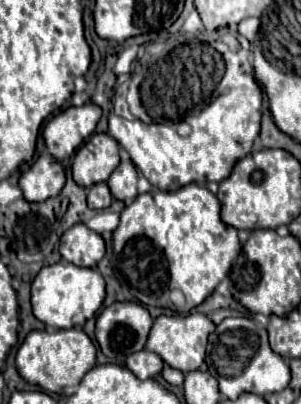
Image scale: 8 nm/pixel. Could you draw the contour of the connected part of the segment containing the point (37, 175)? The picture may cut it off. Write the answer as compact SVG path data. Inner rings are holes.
M44 152L38 160L20 176L20 188L28 202L44 202L52 196L58 196L64 188L66 172L60 160Z

